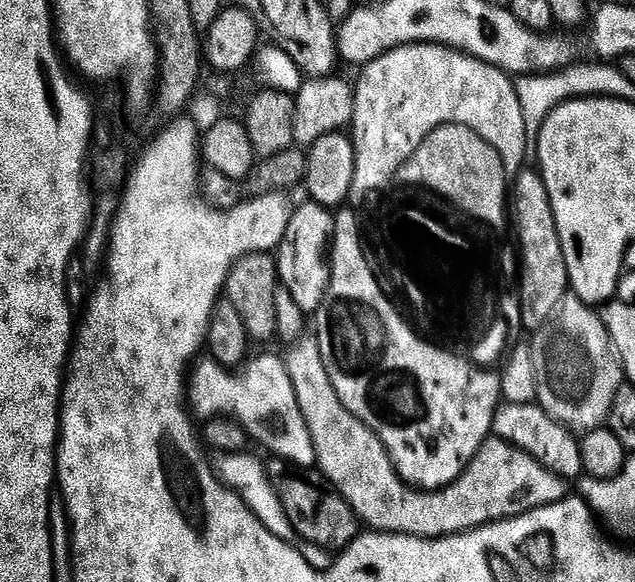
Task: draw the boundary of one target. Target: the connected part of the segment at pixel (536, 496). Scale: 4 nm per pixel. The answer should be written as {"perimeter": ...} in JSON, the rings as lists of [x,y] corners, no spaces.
{"perimeter":[[[306,338],[298,342],[290,350],[290,355],[285,355],[285,364],[290,369],[294,387],[298,393],[298,402],[301,404],[302,413],[306,417],[310,432],[314,437],[317,453],[316,466],[326,475],[331,486],[342,494],[359,519],[366,522],[371,531],[385,532],[387,534],[413,534],[415,538],[442,538],[451,534],[460,534],[474,530],[479,526],[486,526],[489,522],[501,522],[507,518],[517,518],[519,514],[528,514],[531,510],[538,510],[542,506],[551,506],[563,502],[568,497],[567,479],[554,474],[544,464],[540,464],[520,448],[503,438],[491,436],[478,450],[477,456],[471,460],[469,466],[463,470],[462,475],[449,486],[441,490],[431,490],[429,493],[421,488],[415,488],[402,481],[393,458],[386,451],[382,439],[365,426],[361,420],[352,413],[340,400],[334,387],[332,370],[326,367],[322,359],[322,350],[314,338]]]}

